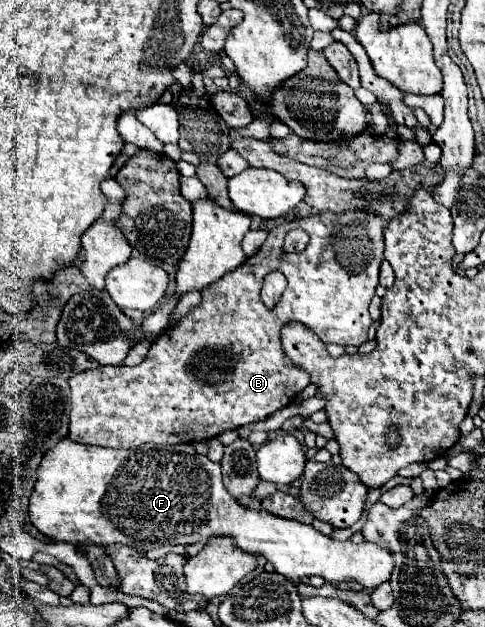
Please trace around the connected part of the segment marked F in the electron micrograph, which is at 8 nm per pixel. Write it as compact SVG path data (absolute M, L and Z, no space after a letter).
M62 438L52 450L48 450L38 466L38 480L30 496L30 522L48 538L70 542L70 544L126 544L138 552L148 552L164 544L196 544L218 536L228 536L234 544L270 562L276 572L290 580L302 580L310 576L322 576L326 582L360 582L364 588L376 588L380 582L390 580L394 566L388 550L362 542L334 540L308 524L296 520L276 518L264 510L250 510L236 502L226 486L222 484L220 464L210 462L198 454L190 444L168 444L168 446L140 446L138 450L114 450L104 446L80 444L72 438Z

